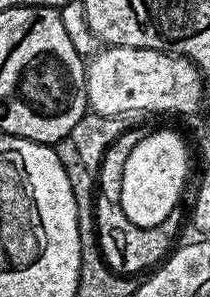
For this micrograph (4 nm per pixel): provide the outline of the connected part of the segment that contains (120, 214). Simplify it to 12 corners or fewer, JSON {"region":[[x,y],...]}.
{"region":[[95,200],[99,251],[139,276],[172,253],[184,211],[141,228],[118,202]]}

